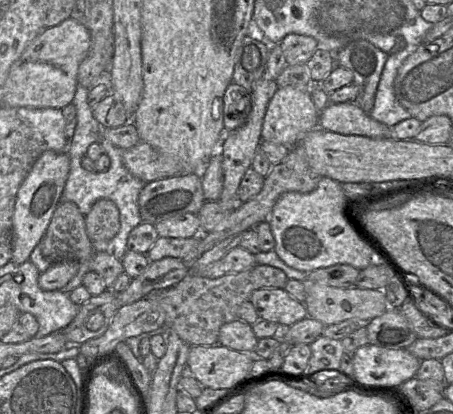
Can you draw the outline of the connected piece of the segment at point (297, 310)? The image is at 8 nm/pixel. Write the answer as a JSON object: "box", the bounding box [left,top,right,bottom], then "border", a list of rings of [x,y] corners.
{"box":[249,288,308,328],"border":[[[284,288],[255,290],[249,301],[260,319],[277,323],[281,328],[287,328],[308,315],[304,303],[296,300]]]}

